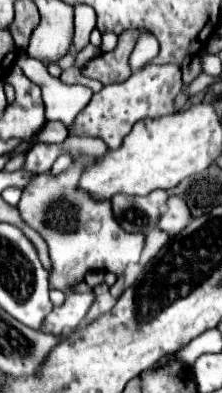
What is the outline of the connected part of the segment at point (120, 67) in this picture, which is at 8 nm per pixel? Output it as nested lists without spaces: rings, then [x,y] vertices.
[[[130,29],[130,31],[122,33],[118,37],[116,49],[90,59],[82,67],[82,75],[90,77],[90,79],[98,79],[102,85],[126,81],[132,75],[128,59],[130,59],[130,53],[132,53],[134,45],[136,45],[136,37],[138,37],[136,29]]]

